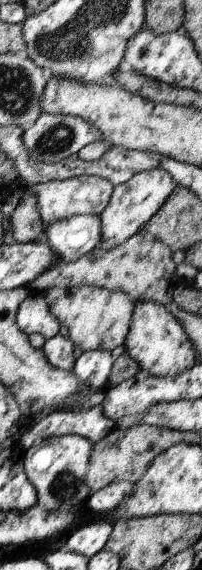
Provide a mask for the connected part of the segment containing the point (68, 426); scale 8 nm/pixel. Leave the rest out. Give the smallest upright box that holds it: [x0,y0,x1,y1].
[19,404,115,450]

